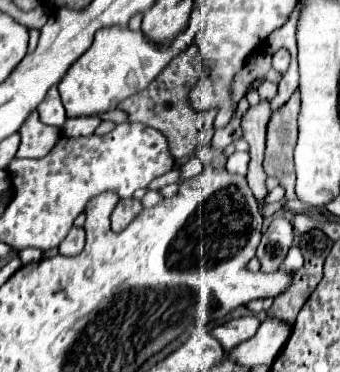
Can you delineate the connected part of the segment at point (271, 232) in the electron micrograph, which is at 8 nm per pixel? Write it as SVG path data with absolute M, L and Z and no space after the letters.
M275 218L261 238L257 248L257 258L261 260L261 272L275 272L283 262L289 246L293 242L293 224L287 218Z

